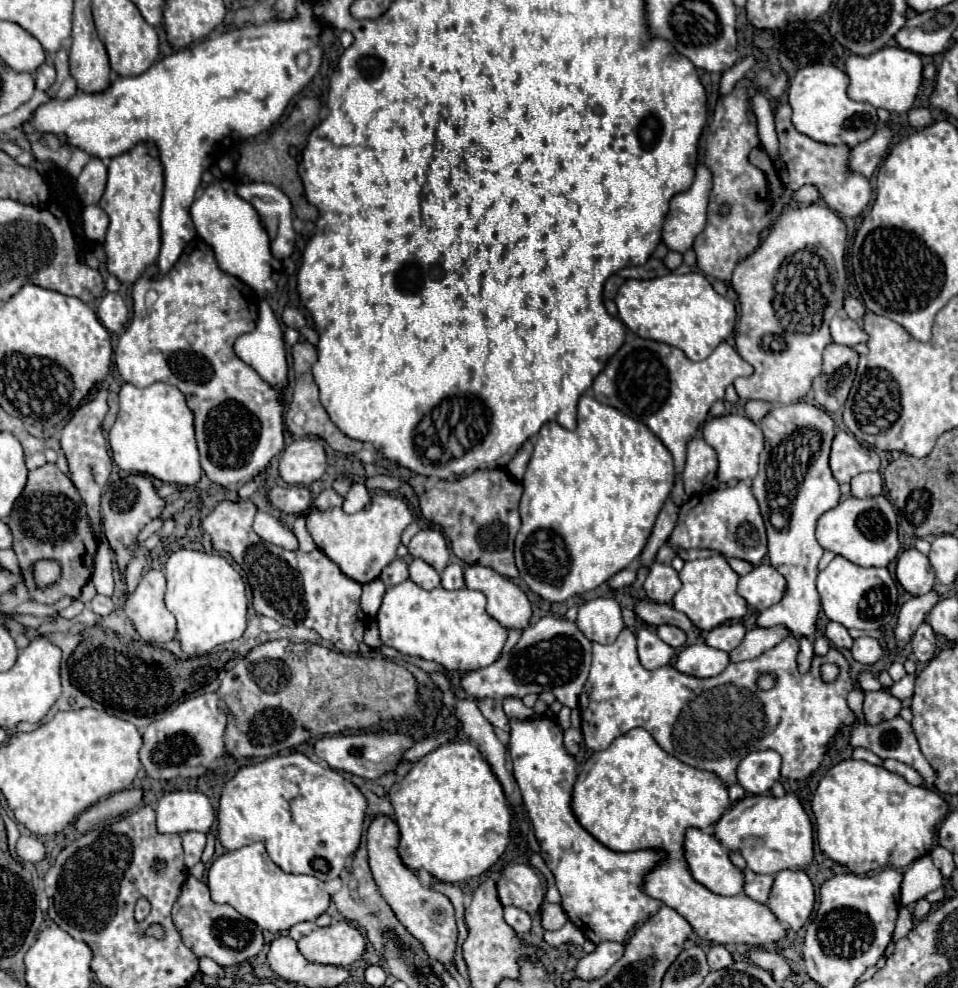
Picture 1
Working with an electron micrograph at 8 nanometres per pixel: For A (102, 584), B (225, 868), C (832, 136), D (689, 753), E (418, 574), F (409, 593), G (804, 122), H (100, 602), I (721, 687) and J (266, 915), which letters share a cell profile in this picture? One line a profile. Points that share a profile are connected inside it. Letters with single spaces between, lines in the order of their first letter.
A
B J
C G
D I
E
F
H

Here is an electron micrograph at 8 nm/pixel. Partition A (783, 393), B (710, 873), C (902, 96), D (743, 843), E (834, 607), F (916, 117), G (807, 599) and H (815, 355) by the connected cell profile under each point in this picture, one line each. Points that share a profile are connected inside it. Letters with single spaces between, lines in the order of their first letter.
A H
B
C
D
E
F
G

